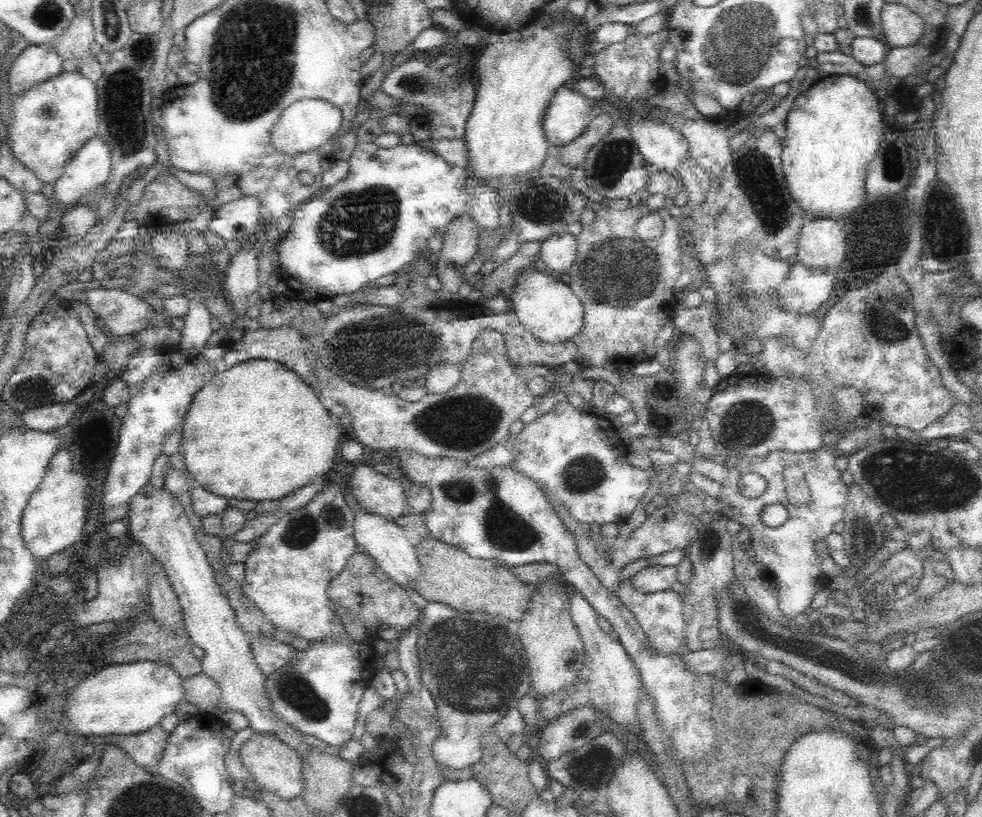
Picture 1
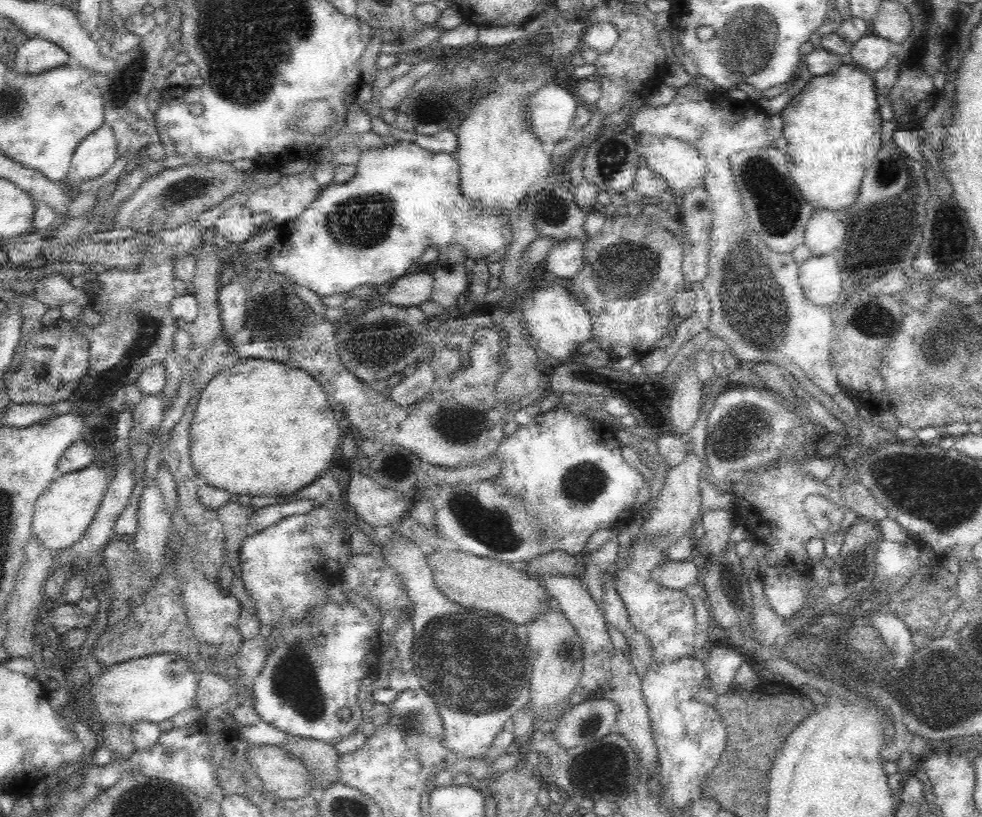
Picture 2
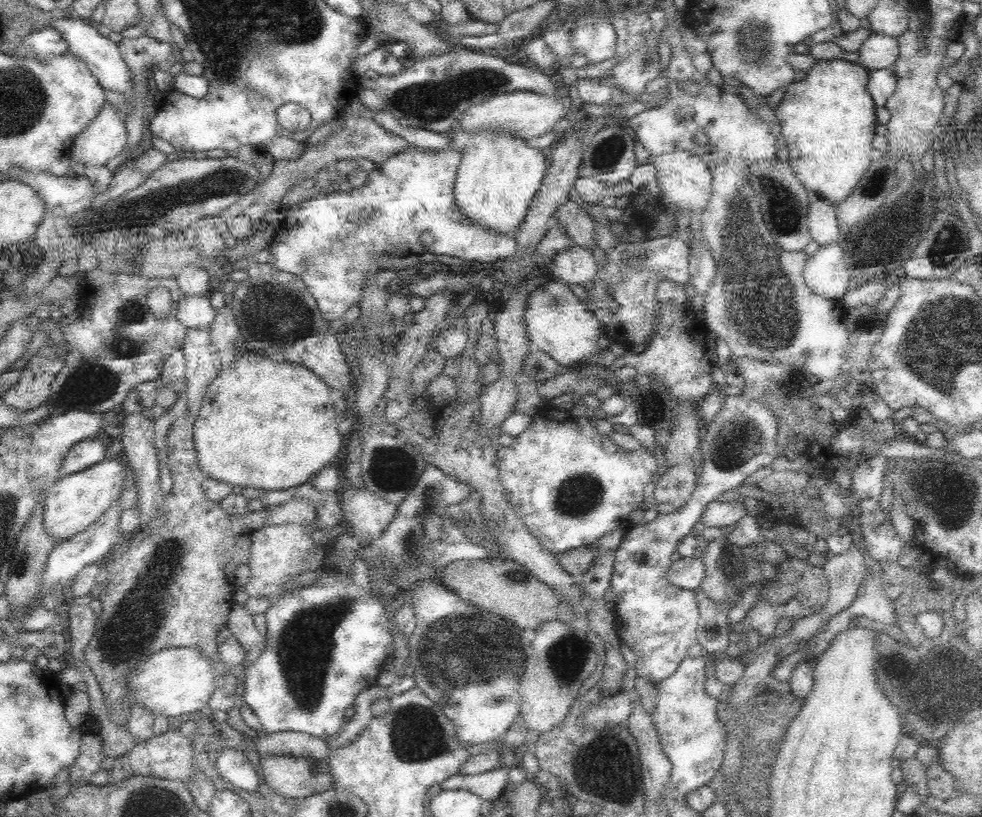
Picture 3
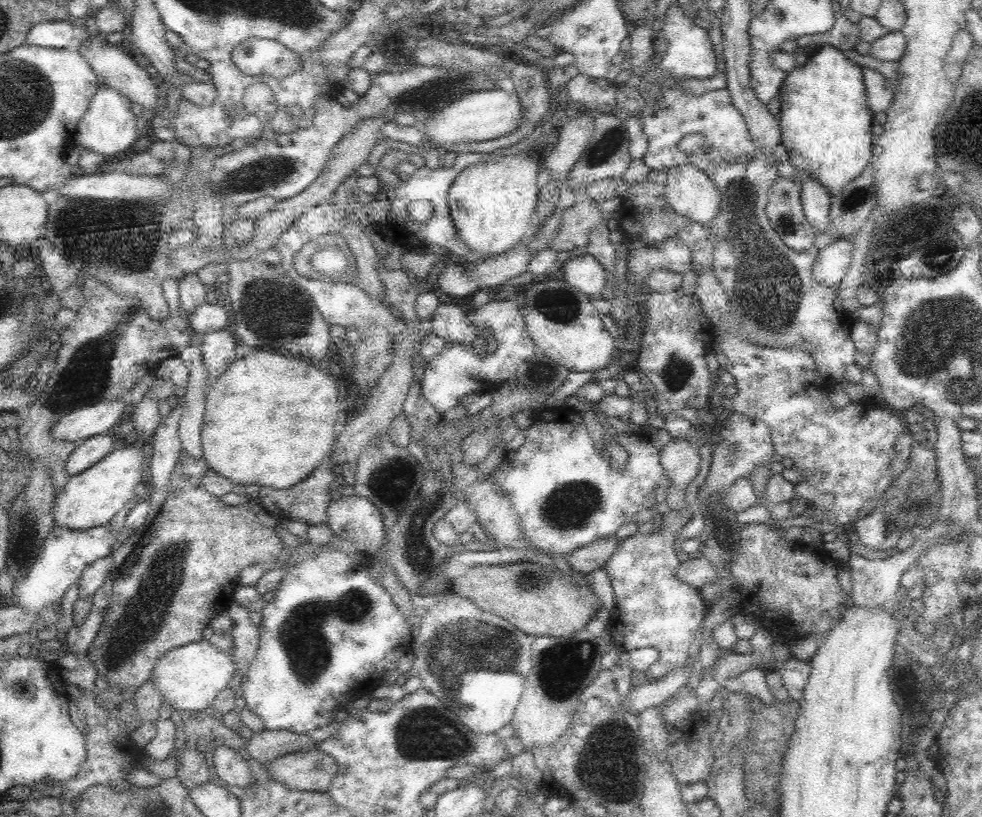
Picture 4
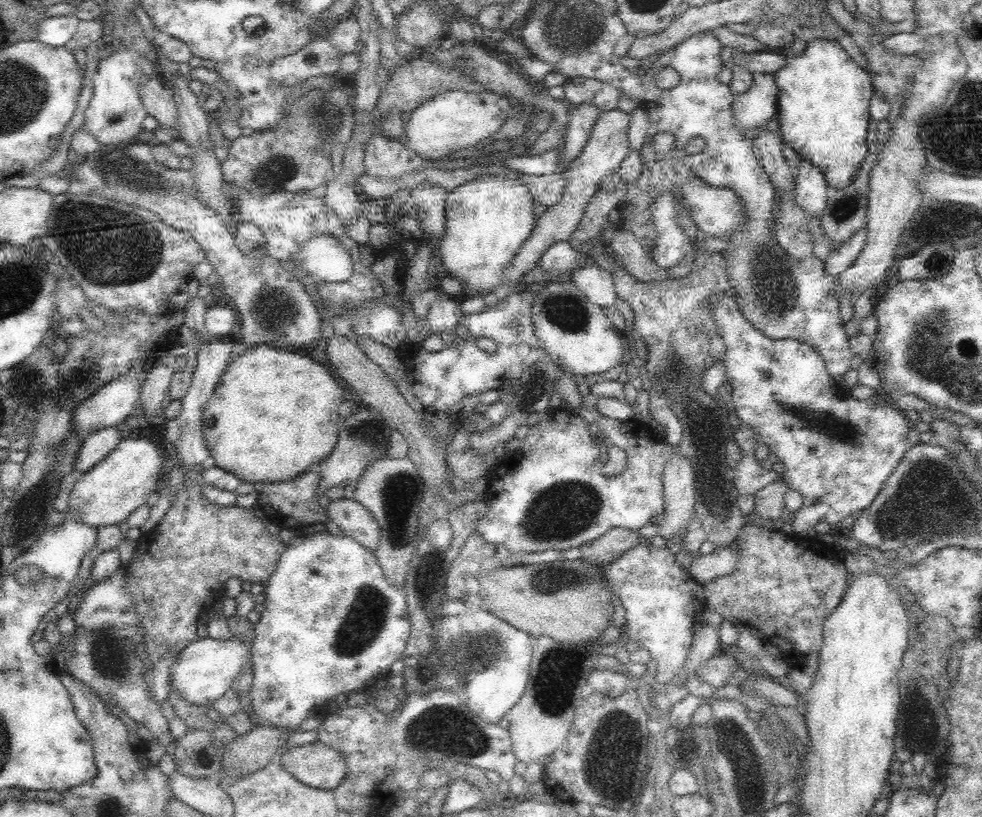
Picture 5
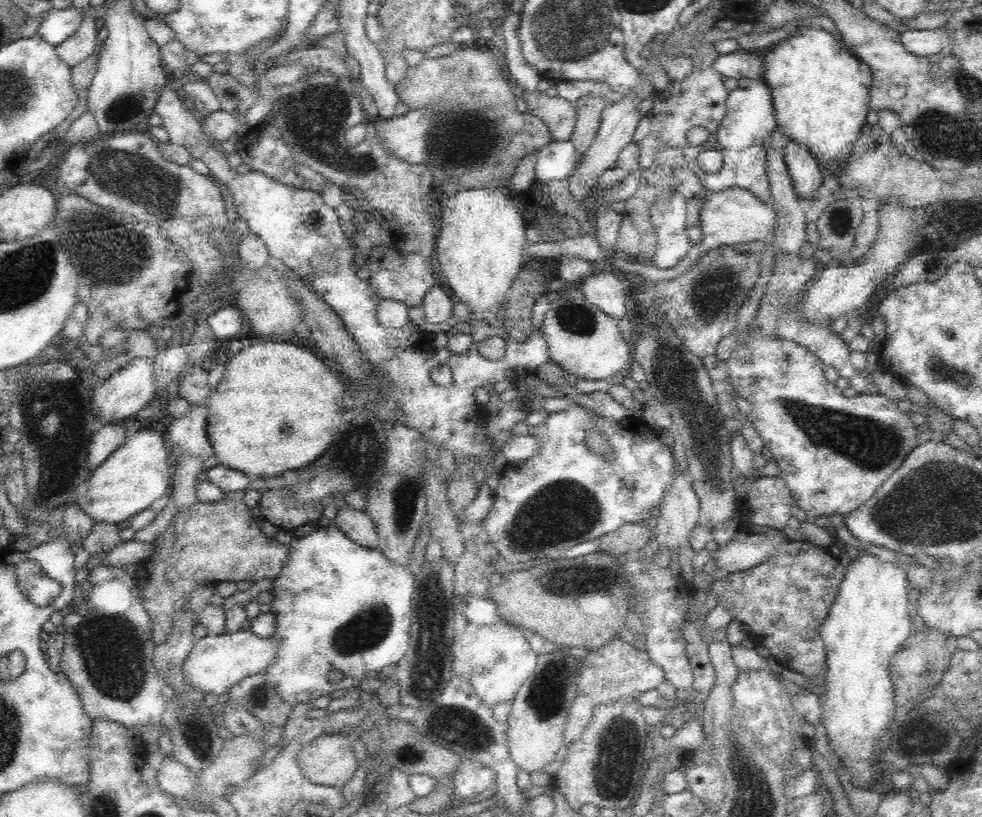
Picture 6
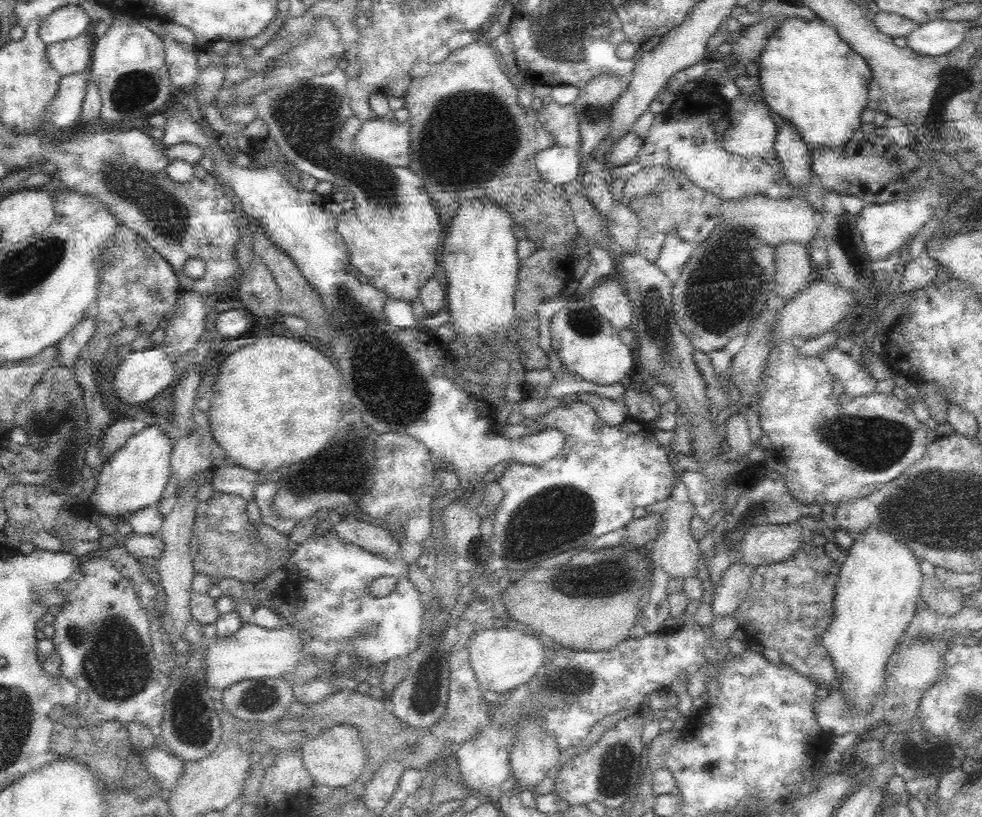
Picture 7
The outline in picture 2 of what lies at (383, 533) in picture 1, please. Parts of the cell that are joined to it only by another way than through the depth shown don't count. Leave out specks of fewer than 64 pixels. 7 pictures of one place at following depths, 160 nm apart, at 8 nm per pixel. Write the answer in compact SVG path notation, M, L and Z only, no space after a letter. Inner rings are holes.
M363 526L376 544L375 552L396 571L414 605L414 610L408 615L414 633L410 662L413 665L401 671L405 673L409 689L424 688L434 699L442 719L444 745L460 758L484 758L498 732L514 713L528 706L531 699L531 651L526 638L528 625L516 626L499 614L463 608L449 600L434 583L432 569L427 563L427 549L409 538L405 526L395 528L394 534L380 544L374 537L374 530Z

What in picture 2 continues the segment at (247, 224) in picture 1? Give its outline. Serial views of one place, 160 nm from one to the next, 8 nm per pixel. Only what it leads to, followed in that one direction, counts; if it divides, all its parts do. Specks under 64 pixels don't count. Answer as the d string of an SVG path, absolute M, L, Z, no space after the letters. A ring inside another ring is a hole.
M232 204L214 220L210 234L223 234L233 245L247 243L255 236L252 215L245 205Z

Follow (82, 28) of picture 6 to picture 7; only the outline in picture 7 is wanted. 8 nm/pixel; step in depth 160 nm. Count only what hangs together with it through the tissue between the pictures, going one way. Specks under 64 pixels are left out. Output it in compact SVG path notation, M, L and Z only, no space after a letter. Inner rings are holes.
M85 32L80 37L48 45L50 64L59 76L68 76L86 70L92 60L92 42Z

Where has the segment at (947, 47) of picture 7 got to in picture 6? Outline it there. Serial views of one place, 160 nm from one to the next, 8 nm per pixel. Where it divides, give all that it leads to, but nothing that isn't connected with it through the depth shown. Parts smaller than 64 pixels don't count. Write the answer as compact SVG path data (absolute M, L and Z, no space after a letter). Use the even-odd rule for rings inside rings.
M901 28L901 44L914 57L926 57L934 60L941 54L949 40L946 28L936 30L912 30Z

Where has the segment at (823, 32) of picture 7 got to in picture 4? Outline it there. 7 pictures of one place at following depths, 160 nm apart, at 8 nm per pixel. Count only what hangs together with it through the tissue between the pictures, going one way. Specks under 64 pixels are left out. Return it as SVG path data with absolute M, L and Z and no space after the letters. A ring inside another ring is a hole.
M822 46L802 67L787 73L777 96L782 110L779 120L780 142L787 148L789 162L806 180L801 201L808 226L814 227L817 234L830 234L831 195L839 193L851 180L864 172L872 156L873 117L867 99L863 67L840 50Z

